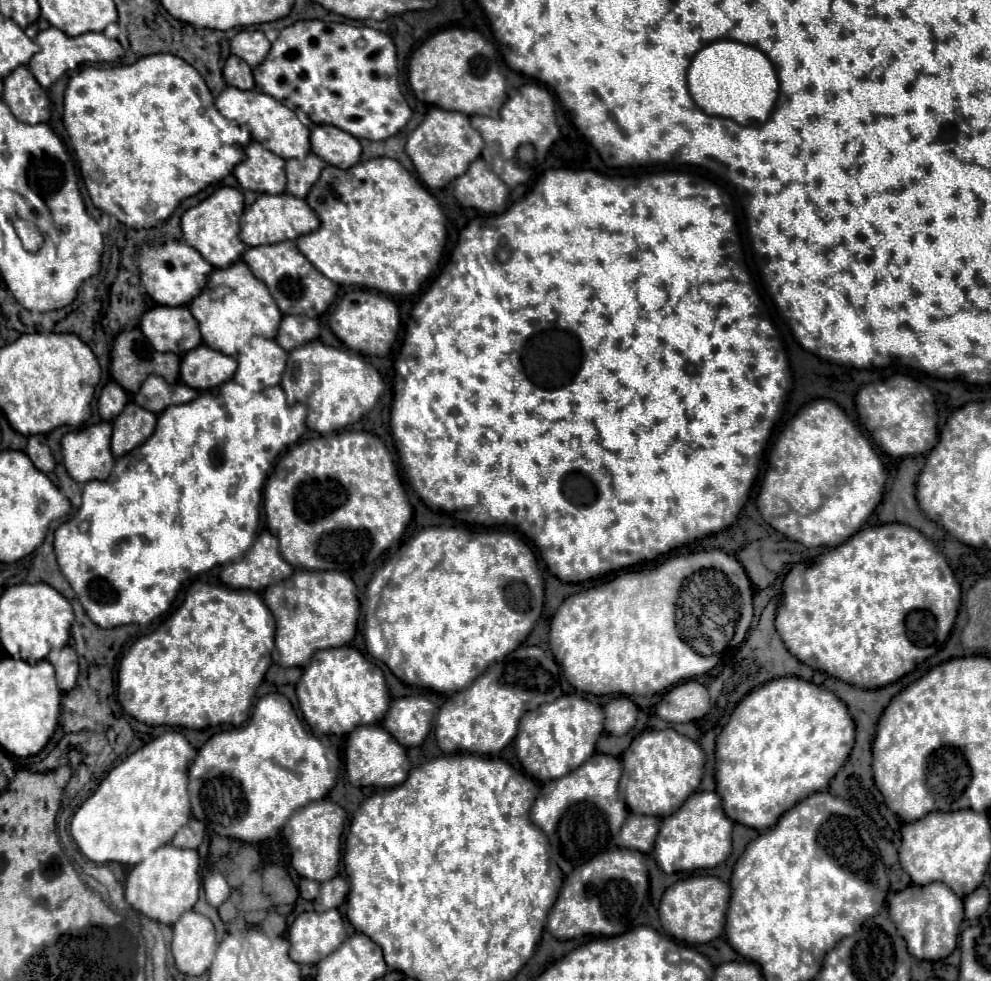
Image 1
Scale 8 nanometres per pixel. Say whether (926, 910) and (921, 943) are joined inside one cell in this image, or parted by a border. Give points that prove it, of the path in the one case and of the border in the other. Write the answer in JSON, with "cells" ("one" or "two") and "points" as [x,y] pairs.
{"cells":"one","points":[[918,938]]}

